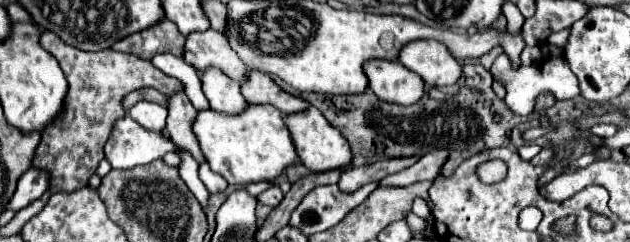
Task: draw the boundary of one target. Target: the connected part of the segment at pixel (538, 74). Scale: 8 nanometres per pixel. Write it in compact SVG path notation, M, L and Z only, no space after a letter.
M503 53L496 58L491 66L491 74L493 78L501 81L505 86L505 102L509 104L509 108L515 114L527 116L533 112L535 106L535 98L541 92L551 92L557 100L571 100L575 96L579 96L579 86L577 86L577 76L567 68L567 60L563 58L553 58L547 60L543 64L539 64L537 68L529 68L529 66L522 66L518 69L510 68L510 60L508 56Z

